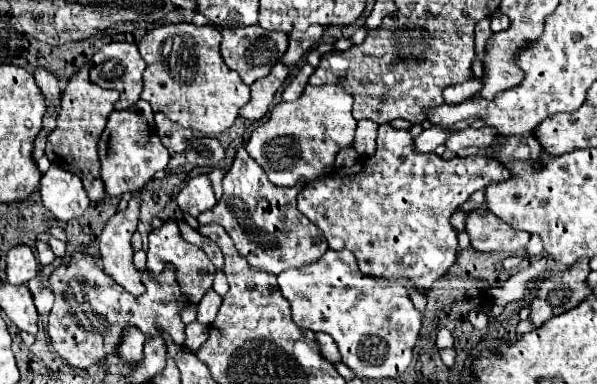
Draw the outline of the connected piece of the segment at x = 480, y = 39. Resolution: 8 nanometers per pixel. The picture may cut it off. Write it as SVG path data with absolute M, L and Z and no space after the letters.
M489 17L481 19L481 21L475 25L475 51L477 51L477 57L479 57L479 59L483 59L485 45L487 45L487 41L489 41L489 37L493 35L493 31L491 31L489 25L491 25L491 19L489 19Z

